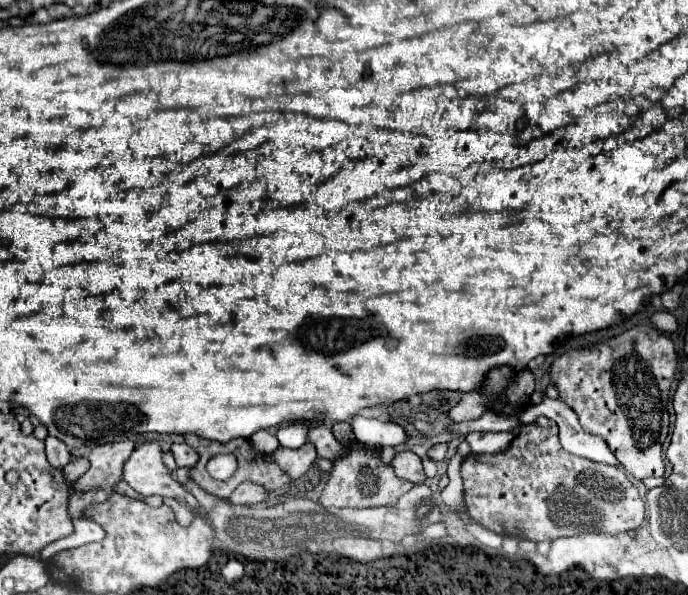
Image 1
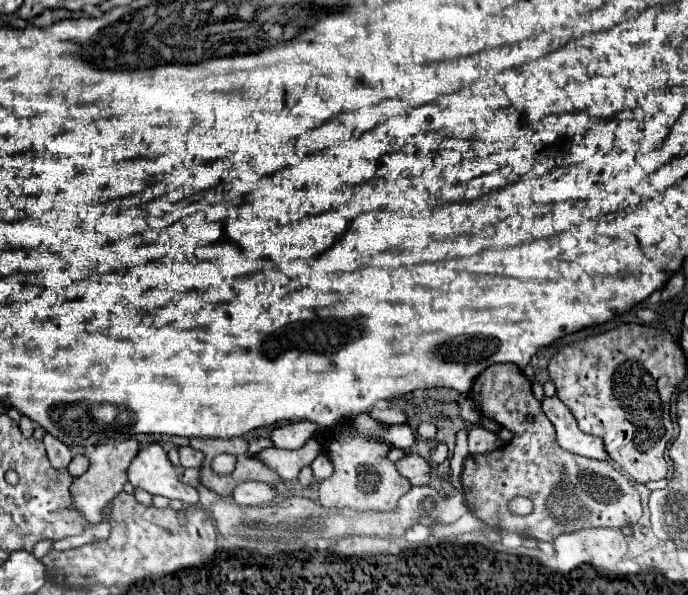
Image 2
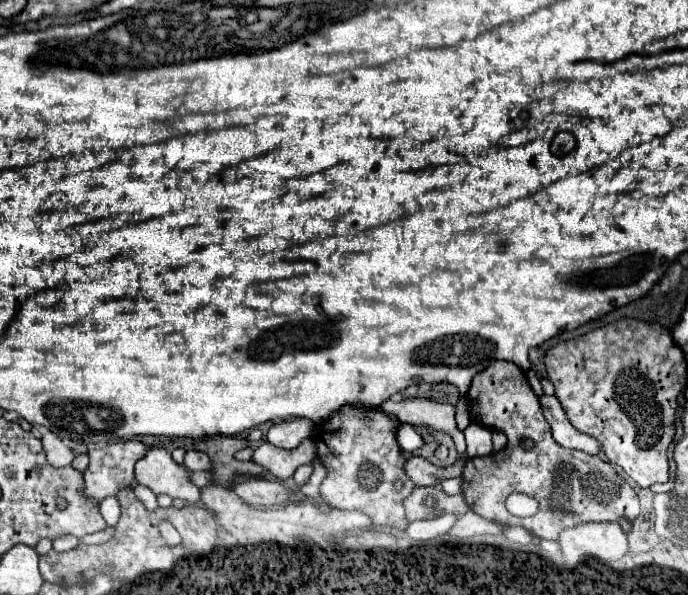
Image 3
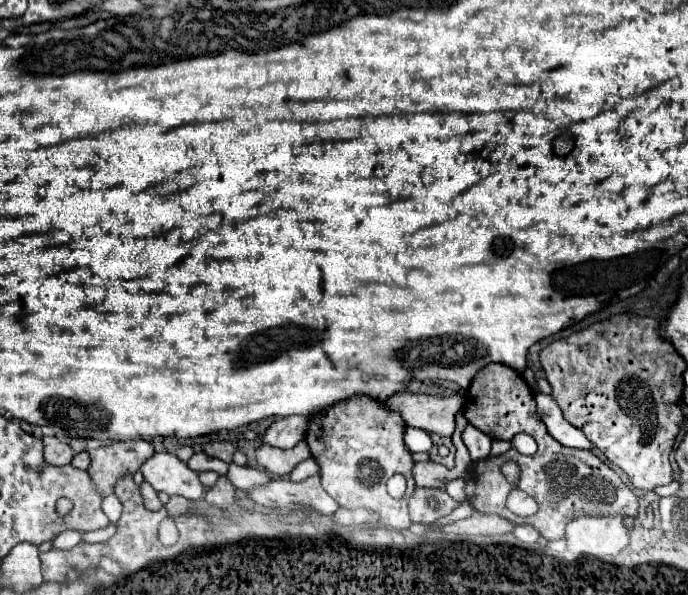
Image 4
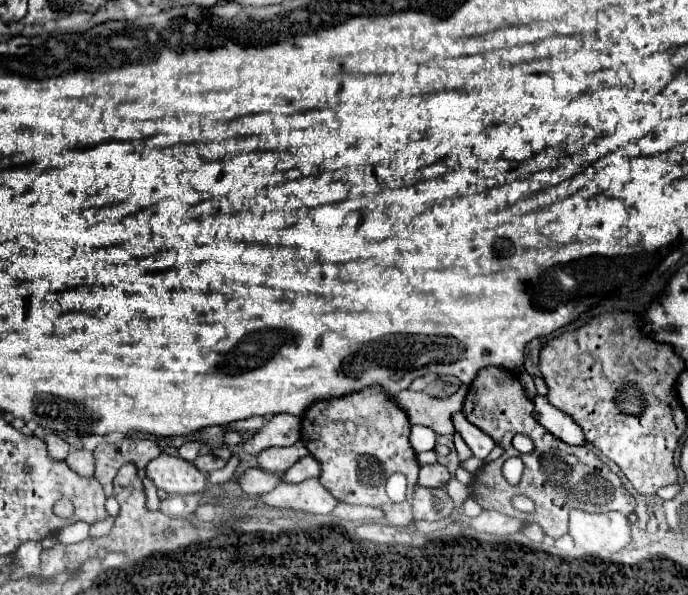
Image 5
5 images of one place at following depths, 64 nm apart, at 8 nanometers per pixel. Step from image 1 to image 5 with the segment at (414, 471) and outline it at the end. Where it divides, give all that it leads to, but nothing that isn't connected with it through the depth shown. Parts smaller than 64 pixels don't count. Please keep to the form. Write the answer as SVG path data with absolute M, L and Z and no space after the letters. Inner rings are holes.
M430 464L430 466L420 466L420 478L418 484L426 488L444 488L452 474L448 472L446 466L442 464Z

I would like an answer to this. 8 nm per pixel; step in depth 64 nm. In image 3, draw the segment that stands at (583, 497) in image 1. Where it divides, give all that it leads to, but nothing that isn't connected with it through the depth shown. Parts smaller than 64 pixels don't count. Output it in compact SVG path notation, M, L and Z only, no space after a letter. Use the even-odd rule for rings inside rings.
M492 362L486 370L482 370L474 376L470 390L466 394L466 402L468 402L468 412L470 412L472 422L478 422L490 430L502 432L508 438L508 446L502 452L494 452L490 456L482 456L482 458L472 458L464 466L462 490L464 490L466 502L482 518L496 520L506 526L524 526L538 538L558 540L558 536L564 528L580 524L580 522L616 522L620 518L634 520L640 514L636 490L618 474L618 470L612 464L608 464L600 456L590 456L590 454L584 454L578 450L568 450L552 438L550 426L542 416L538 396L532 392L526 374L520 372L518 366L514 366L510 362ZM522 438L534 440L534 448L526 450L522 446ZM510 492L524 492L524 494L536 498L540 504L536 516L532 516L532 518L510 516L510 512L504 506L504 500L508 498Z

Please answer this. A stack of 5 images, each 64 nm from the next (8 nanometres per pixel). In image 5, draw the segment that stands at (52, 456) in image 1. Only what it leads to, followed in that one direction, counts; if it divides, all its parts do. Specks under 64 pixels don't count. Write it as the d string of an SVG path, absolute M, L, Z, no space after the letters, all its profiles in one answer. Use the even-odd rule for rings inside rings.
M48 434L48 436L44 438L44 442L48 444L48 452L50 452L52 458L56 458L56 460L66 460L66 456L68 456L68 452L70 452L68 442L64 442L64 440L62 440L60 436L56 436L56 434Z

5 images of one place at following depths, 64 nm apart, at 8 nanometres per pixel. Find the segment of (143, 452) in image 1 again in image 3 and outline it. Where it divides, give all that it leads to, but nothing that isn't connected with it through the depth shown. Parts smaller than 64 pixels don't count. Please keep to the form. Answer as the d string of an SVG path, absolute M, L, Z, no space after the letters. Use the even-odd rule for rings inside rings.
M162 448L148 450L148 458L136 462L136 480L154 494L168 494L192 504L200 500L200 488L190 480L190 472Z

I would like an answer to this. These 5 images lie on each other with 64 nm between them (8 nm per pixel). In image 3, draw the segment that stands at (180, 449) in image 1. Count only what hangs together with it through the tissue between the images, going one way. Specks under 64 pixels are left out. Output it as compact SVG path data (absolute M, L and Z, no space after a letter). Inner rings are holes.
M188 450L188 452L186 452L186 458L184 458L184 466L186 466L190 472L196 472L196 470L212 470L212 460L210 460L208 454L204 454L204 452Z

